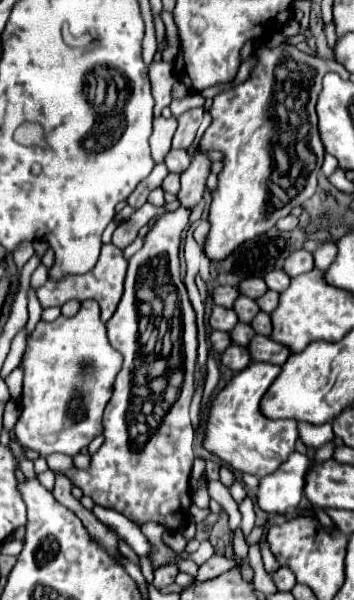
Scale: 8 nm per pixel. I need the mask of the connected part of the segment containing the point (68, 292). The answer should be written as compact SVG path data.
M105 244L101 248L101 256L95 264L95 268L83 276L67 276L65 280L61 282L53 282L53 280L47 280L39 292L37 292L37 298L41 302L43 308L51 308L51 306L63 306L67 300L97 300L99 306L101 306L101 322L107 322L113 312L115 312L115 306L119 304L119 298L123 294L123 278L125 278L125 270L127 270L127 260L123 258L123 252L113 246L113 244Z

